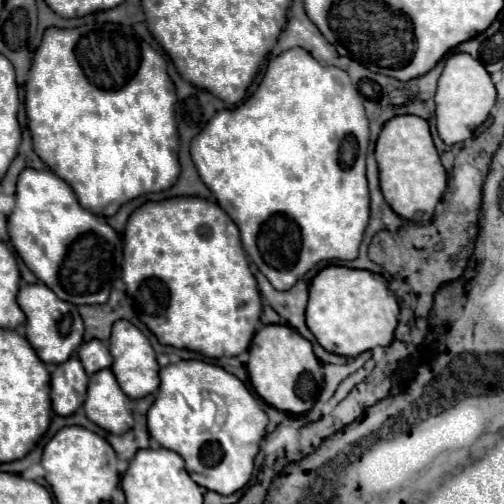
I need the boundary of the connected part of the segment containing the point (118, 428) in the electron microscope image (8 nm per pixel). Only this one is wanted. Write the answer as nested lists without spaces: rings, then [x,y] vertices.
[[[100,369],[88,383],[84,411],[90,421],[108,433],[126,433],[132,425],[132,399],[120,389],[110,369]]]

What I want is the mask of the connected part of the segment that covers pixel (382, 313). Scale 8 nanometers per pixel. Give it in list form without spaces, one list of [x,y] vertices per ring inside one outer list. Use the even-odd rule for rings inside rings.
[[[330,265],[312,279],[305,321],[326,351],[356,357],[378,345],[390,345],[398,323],[398,301],[380,273]]]

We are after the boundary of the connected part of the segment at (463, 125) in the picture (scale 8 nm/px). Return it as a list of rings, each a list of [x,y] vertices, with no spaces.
[[[454,53],[446,59],[436,89],[436,127],[446,145],[468,139],[478,125],[482,125],[496,101],[496,89],[484,65],[468,53]]]

